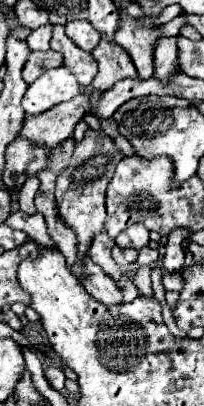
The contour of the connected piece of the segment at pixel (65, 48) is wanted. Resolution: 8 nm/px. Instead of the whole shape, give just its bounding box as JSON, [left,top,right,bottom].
[50,26,96,88]

